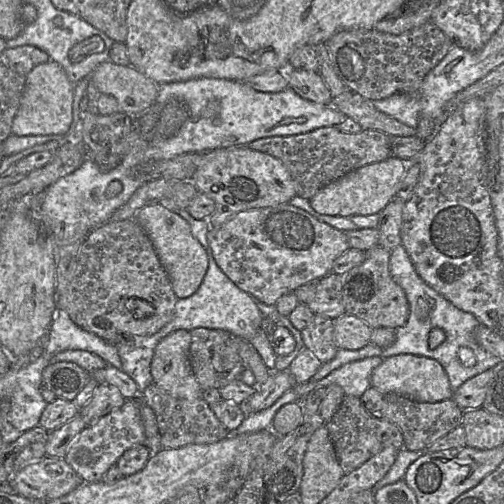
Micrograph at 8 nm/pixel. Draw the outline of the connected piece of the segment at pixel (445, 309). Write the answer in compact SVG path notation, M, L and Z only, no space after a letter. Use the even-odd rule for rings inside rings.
M401 245L390 253L390 273L393 280L404 290L410 306L407 323L396 329L395 342L382 348L372 343L359 350L339 349L335 357L321 365L310 381L319 382L341 366L369 357L388 358L400 354L412 354L438 361L445 369L453 390L459 388L470 378L496 366L501 359L483 349L475 340L475 330L481 323L471 313L460 310L445 297L426 284L416 272L414 265ZM433 328L441 328L446 334L445 341L436 348L429 346L429 333Z

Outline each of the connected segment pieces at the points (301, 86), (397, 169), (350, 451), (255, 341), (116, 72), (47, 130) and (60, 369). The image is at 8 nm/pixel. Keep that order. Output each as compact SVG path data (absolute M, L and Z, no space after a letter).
M286 64L278 71L285 75L289 88L303 99L318 104L332 105L330 90L319 72L294 69L291 64Z
M389 158L353 170L320 189L309 201L315 211L324 215L352 217L381 212L394 198L406 173L406 162Z
M345 395L340 408L326 426L345 474L356 470L389 446L403 447L403 434L400 428L388 420L373 416L360 397Z
M164 199L160 203L169 210L176 211L189 223L193 235L205 248L209 259L208 270L200 287L193 295L177 299L174 317L161 329L160 336L166 333L168 335L178 329L188 331L199 327L222 329L249 341L262 357L267 368L276 371L277 355L273 350L271 338L262 328L263 314L251 295L241 290L217 264L207 237L210 227L208 219L194 218L185 209L177 207L170 199Z
M110 60L98 65L88 78L93 80L99 93L115 97L118 101L120 111L125 113L141 113L147 110L156 101L159 91L159 84L136 68L131 65L117 65Z
M50 60L34 67L28 74L18 111L13 119L11 134L66 135L73 123L74 85L64 69Z
M59 361L50 363L42 373L43 383L59 398L73 401L84 388L91 374L79 365Z

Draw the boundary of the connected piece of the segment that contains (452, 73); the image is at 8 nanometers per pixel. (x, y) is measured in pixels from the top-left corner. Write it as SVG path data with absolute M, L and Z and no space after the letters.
M452 46L446 56L426 75L420 88L415 93L397 93L390 97L374 100L373 105L379 111L398 121L417 128L420 115L426 114L435 121L446 118L446 104L460 91L467 88L483 76L487 69L488 59L481 61L477 56L471 56L474 51L458 46Z

